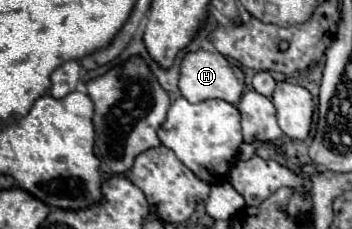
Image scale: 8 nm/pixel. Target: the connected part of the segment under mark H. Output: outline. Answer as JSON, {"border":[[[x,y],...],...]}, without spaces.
{"border":[[[195,50],[189,52],[181,62],[181,76],[179,76],[179,90],[181,96],[185,96],[189,102],[197,104],[209,98],[221,98],[225,102],[237,104],[243,90],[245,90],[245,76],[243,70],[235,64],[231,64],[225,56],[219,52],[207,52],[207,50]]]}

